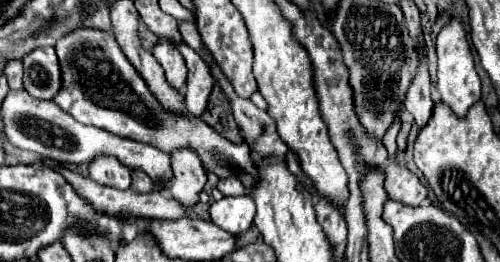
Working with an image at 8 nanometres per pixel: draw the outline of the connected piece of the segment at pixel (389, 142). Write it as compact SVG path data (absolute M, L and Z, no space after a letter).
M394 122L394 124L388 128L388 132L386 132L384 140L382 140L382 144L384 144L386 150L388 150L388 154L396 154L396 134L398 134L398 130L400 130L400 122Z

